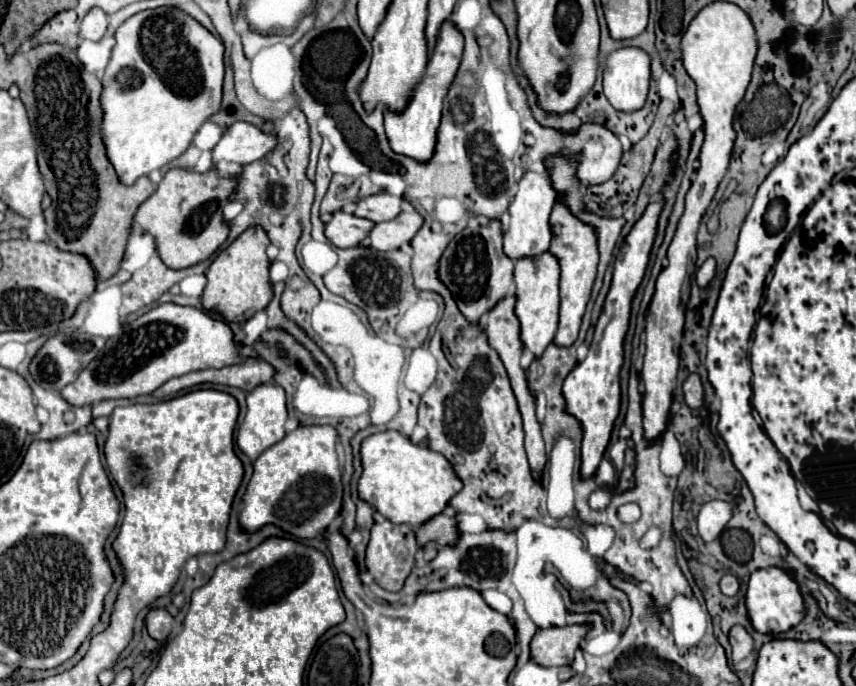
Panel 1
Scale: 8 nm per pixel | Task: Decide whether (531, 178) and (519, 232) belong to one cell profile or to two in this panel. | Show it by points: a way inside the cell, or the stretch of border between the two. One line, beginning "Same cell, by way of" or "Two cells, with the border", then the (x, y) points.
Same cell, by way of (535, 191)

